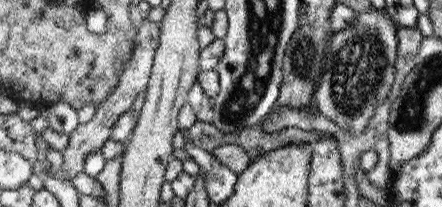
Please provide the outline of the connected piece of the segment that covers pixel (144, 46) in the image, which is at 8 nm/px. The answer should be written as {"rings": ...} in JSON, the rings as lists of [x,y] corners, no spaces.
{"rings":[[[144,20],[142,26],[137,34],[135,48],[132,54],[132,60],[128,66],[123,70],[118,86],[102,104],[97,107],[96,114],[87,123],[79,124],[72,133],[69,134],[69,145],[64,150],[63,164],[58,175],[65,181],[70,181],[76,173],[83,172],[83,164],[85,156],[91,152],[98,152],[104,146],[104,143],[110,139],[110,131],[118,117],[122,116],[124,112],[130,112],[133,102],[138,95],[145,92],[147,87],[151,70],[153,67],[153,60],[156,54],[156,48],[160,46],[160,23],[150,23]]]}

